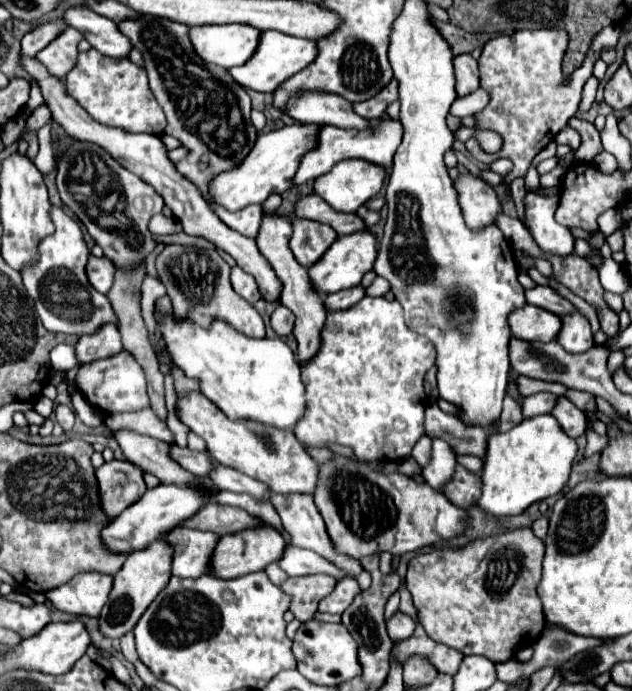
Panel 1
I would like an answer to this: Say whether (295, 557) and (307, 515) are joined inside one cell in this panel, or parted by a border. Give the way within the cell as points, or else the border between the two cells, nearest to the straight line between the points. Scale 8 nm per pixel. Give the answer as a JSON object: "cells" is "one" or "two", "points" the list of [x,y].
{"cells":"two","points":[[290,543],[302,549],[315,551],[318,555],[334,563],[336,567],[345,571],[349,576]]}

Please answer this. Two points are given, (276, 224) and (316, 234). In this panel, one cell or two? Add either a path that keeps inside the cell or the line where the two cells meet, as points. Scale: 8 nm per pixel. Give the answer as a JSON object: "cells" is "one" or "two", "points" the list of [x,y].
{"cells":"two","points":[[293,219],[293,235],[289,246],[298,263],[308,269]]}

